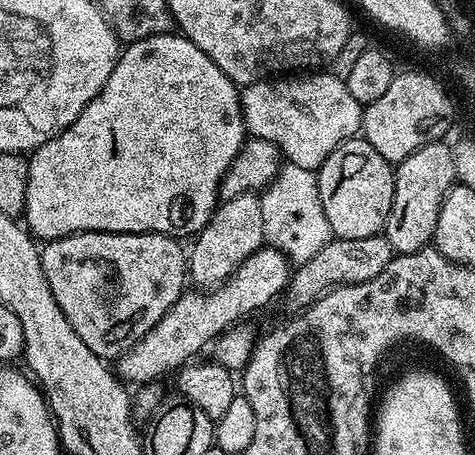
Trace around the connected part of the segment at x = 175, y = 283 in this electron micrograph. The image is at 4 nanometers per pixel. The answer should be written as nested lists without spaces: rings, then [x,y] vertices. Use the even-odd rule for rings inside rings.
[[[77,232],[75,236],[63,236],[57,240],[49,240],[43,245],[40,261],[46,274],[46,282],[50,286],[50,294],[54,294],[54,302],[58,302],[62,314],[66,314],[66,322],[70,322],[74,334],[78,334],[78,338],[82,338],[82,342],[86,342],[86,346],[90,346],[94,354],[105,358],[118,358],[133,348],[164,317],[166,310],[174,306],[186,286],[186,252],[185,249],[184,252],[180,249],[176,240],[179,239],[175,235],[166,232]]]

